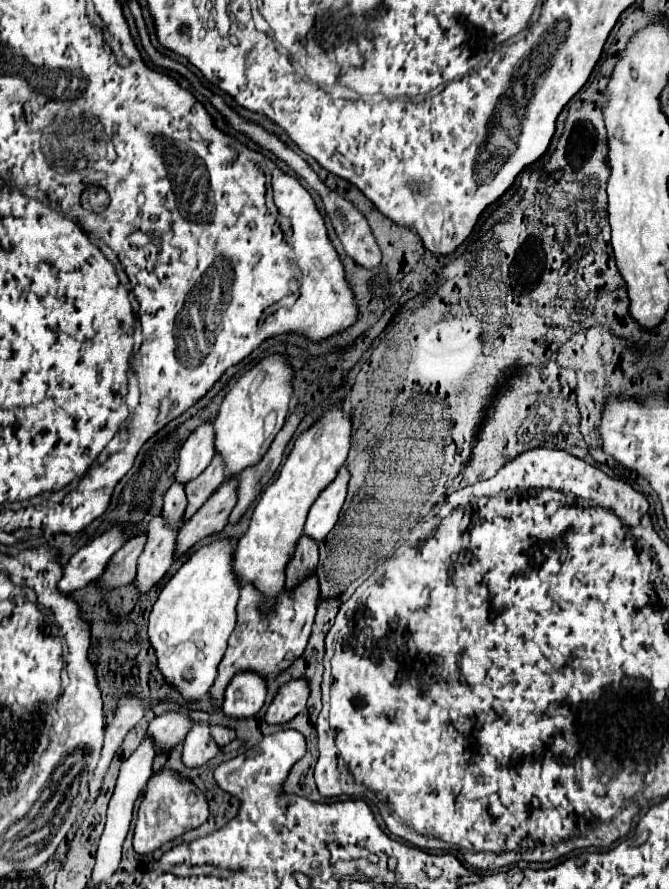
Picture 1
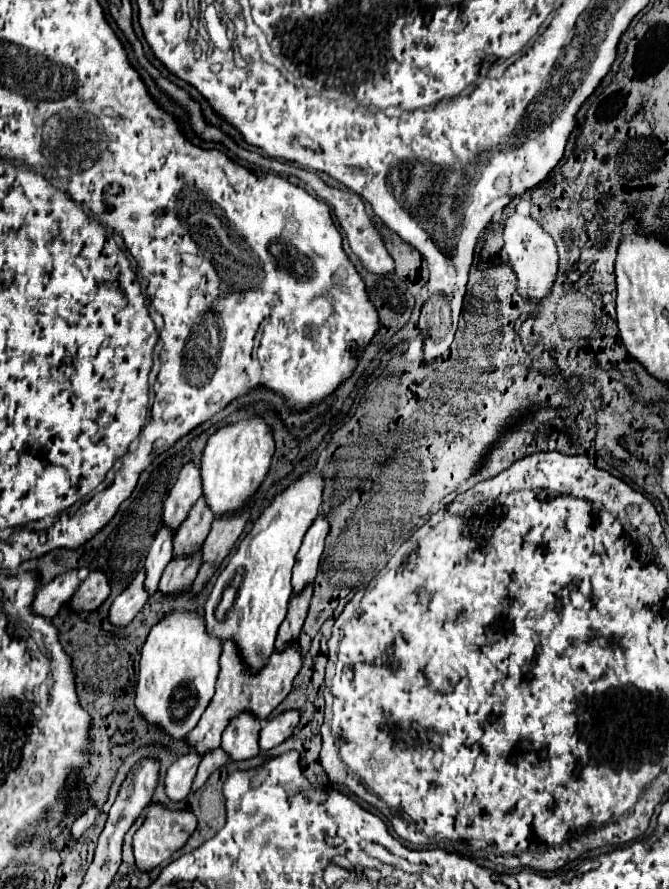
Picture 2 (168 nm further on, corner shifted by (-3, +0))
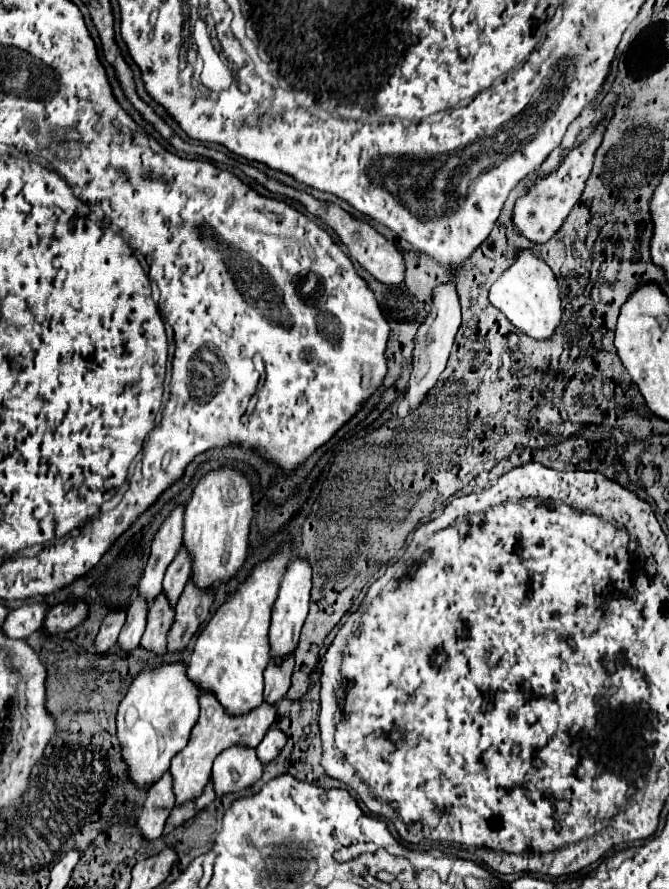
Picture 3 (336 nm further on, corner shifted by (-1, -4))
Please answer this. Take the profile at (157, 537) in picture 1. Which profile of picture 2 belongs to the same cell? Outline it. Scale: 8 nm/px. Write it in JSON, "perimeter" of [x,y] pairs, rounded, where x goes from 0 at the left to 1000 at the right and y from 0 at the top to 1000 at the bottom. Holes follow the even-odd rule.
{"perimeter":[[[215,641],[206,643],[200,648],[200,652],[194,655],[194,659],[179,670],[170,673],[170,677],[161,686],[161,700],[167,704],[179,704],[179,706],[191,704],[200,697],[200,693],[215,684],[221,668],[212,661],[212,657],[215,657]]]}

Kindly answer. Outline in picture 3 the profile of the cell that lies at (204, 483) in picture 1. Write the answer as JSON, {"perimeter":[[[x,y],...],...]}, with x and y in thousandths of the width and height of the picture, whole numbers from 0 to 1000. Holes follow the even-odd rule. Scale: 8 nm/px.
{"perimeter":[[[272,614],[263,623],[263,628],[254,632],[248,648],[245,648],[245,666],[254,673],[254,679],[260,682],[266,670],[275,664],[278,652],[284,650],[284,637],[287,637],[287,623],[278,619],[278,614]]]}

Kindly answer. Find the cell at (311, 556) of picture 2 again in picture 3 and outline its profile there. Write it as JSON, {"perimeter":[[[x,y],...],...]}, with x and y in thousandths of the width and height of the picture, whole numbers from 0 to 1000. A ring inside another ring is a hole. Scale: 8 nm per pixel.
{"perimeter":[[[445,625],[433,632],[422,657],[419,657],[419,666],[416,666],[416,675],[410,679],[407,686],[407,704],[404,704],[404,727],[407,727],[407,738],[410,740],[422,740],[430,733],[442,731],[445,724],[445,715],[451,709],[451,702],[457,697],[460,691],[460,675],[463,675],[463,661],[466,661],[466,639],[457,625]]]}

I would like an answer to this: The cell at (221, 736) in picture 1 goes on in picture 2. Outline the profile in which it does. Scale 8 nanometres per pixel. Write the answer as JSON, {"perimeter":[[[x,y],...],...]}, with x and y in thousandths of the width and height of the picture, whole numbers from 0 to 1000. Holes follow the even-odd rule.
{"perimeter":[[[320,844],[314,848],[308,848],[296,862],[296,868],[293,868],[293,875],[287,880],[287,891],[293,891],[296,886],[302,886],[311,877],[311,873],[320,868],[320,866],[329,866],[335,864],[335,859],[341,857],[341,850],[335,848],[335,844]]]}

